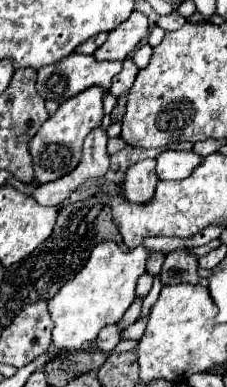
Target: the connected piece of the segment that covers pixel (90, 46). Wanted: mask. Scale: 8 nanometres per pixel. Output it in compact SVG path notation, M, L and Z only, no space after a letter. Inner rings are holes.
M98 33L98 35L94 35L94 37L90 37L88 41L84 41L84 43L80 43L78 47L76 47L76 51L78 53L84 53L84 55L92 55L104 41L106 41L106 33Z

